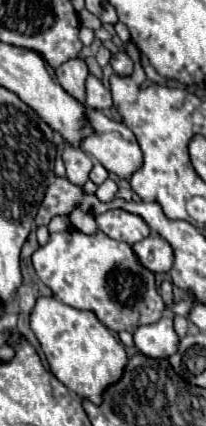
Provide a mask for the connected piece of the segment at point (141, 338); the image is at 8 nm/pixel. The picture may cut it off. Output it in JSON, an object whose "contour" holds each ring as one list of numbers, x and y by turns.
{"contour":[[167,308,163,313,164,317,158,323,142,325,134,331,136,349,148,357,162,357,164,359,164,357,170,357,178,351,178,335,172,327,174,313]]}

